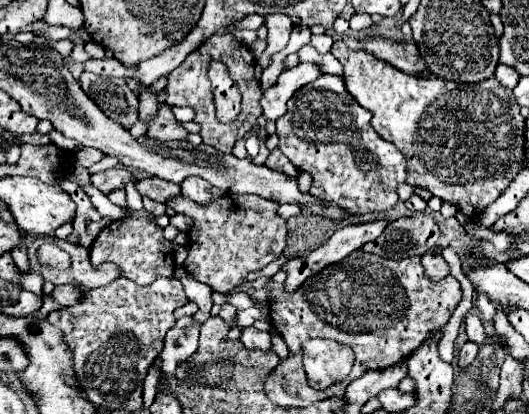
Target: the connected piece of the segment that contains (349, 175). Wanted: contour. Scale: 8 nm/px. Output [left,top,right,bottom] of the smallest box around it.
[276,76,408,214]

